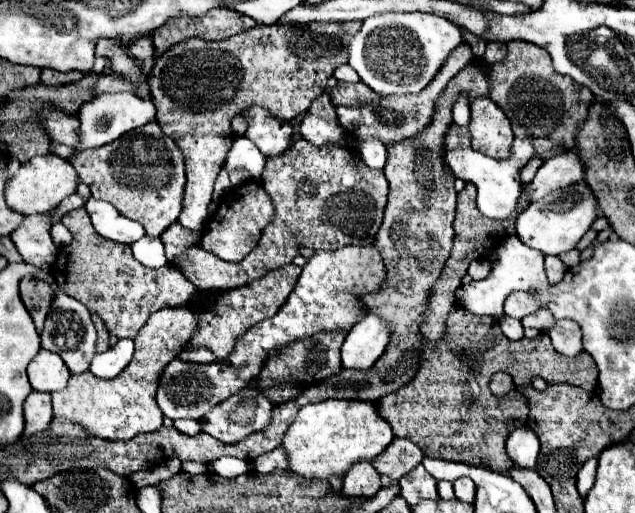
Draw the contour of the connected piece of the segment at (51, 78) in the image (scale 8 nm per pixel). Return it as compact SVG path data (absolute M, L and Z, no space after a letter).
M44 68L42 78L40 78L40 82L48 84L48 86L60 86L60 84L78 82L78 80L80 80L80 72L56 72L50 68Z

